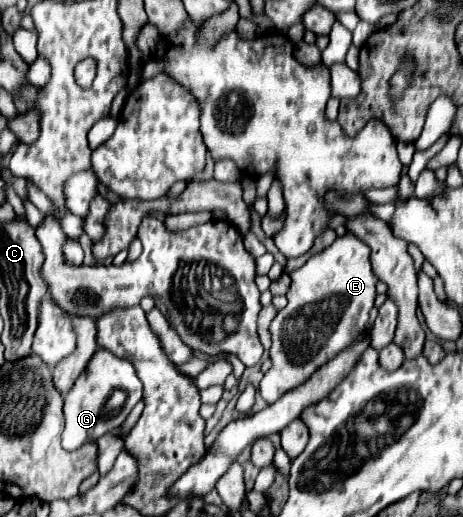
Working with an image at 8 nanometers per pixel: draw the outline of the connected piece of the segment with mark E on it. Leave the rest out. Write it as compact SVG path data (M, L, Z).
M352 233L338 237L330 247L310 257L306 265L290 273L290 279L288 305L278 311L270 325L272 367L260 383L260 395L268 405L290 389L300 387L318 367L348 347L366 329L368 313L376 299L378 277L370 265L370 249Z

